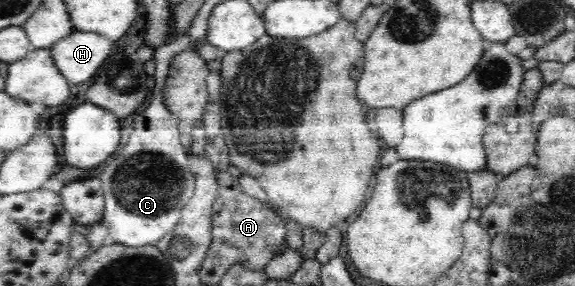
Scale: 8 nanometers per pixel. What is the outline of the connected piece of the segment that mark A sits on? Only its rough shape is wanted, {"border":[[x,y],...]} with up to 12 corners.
{"border":[[209,141],[218,193],[202,265],[267,266],[289,248],[285,221],[229,174]]}

